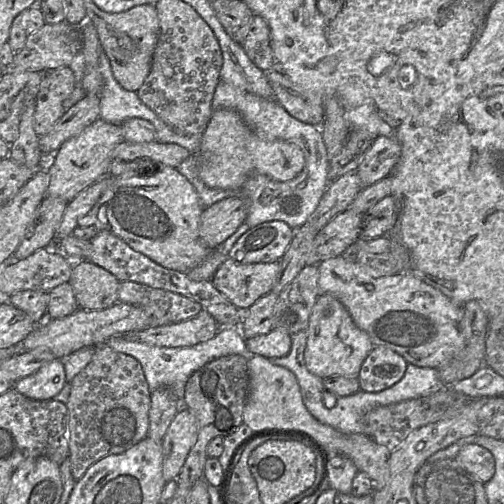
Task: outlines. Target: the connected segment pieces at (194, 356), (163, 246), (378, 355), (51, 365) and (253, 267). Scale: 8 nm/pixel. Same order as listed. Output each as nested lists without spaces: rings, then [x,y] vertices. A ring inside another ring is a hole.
[[[221,326],[215,337],[191,347],[157,347],[130,340],[125,336],[112,337],[106,341],[106,344],[116,352],[130,355],[140,362],[149,385],[150,396],[151,392],[157,388],[168,387],[180,400],[181,407],[183,406],[186,383],[195,371],[199,370],[207,363],[227,355],[238,354],[249,359],[246,339],[239,330],[239,326]]]
[[[164,166],[151,175],[112,178],[96,204],[77,223],[110,232],[157,264],[186,274],[211,251],[199,236],[203,210],[193,185],[176,168]]]
[[[383,345],[373,346],[358,374],[360,389],[378,392],[389,388],[403,377],[406,368],[407,361],[400,354]]]
[[[54,359],[36,372],[17,380],[13,388],[36,401],[54,399],[66,384],[65,368],[61,359]]]
[[[227,257],[211,282],[238,309],[247,310],[272,291],[279,271],[280,261],[241,264]]]

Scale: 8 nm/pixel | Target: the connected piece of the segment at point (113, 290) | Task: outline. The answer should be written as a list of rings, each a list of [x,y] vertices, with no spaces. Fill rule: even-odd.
[[[88,261],[74,262],[69,283],[79,308],[103,310],[118,300],[120,281],[107,270]]]

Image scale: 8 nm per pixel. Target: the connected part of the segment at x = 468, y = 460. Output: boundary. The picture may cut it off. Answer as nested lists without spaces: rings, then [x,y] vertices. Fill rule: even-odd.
[[[470,443],[461,448],[456,462],[482,483],[488,482],[495,473],[495,459],[485,447]]]

